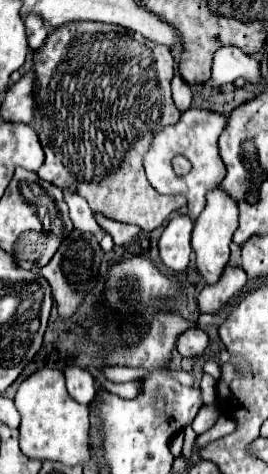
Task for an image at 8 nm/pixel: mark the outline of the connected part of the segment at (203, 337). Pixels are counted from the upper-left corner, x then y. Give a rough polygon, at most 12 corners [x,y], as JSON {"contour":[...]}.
{"contour":[[191,327],[177,339],[183,357],[199,357],[209,347],[201,327]]}

